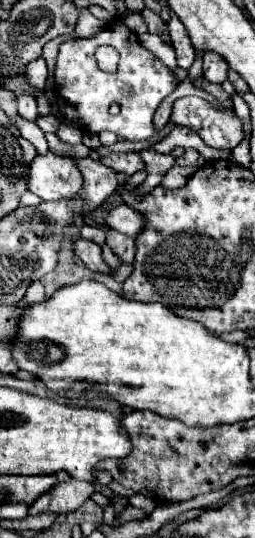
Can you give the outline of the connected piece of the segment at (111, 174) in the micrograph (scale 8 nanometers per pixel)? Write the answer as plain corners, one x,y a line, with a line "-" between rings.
89,157
75,161
77,165
81,165
81,173
85,177
83,193
89,199
89,207
85,207
85,215
87,215
91,209
99,207
109,195
113,195
121,187
121,181
119,181
119,173
105,167
103,163
91,161

